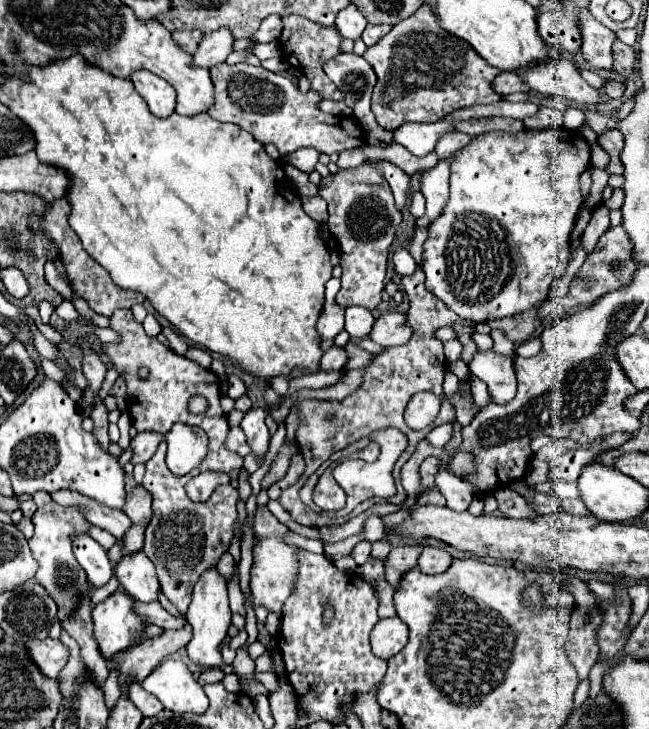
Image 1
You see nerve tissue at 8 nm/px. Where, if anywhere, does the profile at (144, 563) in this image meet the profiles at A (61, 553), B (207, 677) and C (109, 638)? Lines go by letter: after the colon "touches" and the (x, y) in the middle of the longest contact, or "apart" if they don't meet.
A: apart
B: apart
C: touches (128, 593)

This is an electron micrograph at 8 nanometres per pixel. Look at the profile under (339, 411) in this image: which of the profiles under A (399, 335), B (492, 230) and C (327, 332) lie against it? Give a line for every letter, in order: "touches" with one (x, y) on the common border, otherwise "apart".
A: touches (409, 339)
B: touches (443, 301)
C: apart

